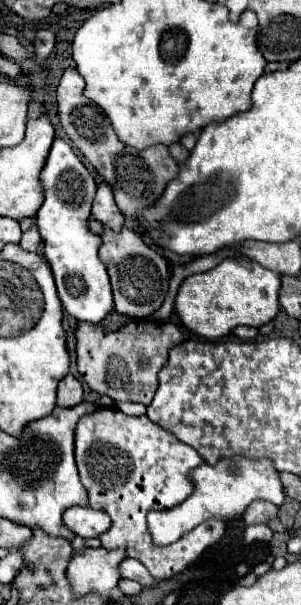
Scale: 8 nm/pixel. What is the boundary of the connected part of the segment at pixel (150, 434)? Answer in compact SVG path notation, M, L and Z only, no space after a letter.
M98 407L96 411L80 417L74 433L74 449L90 507L112 517L112 527L100 535L104 549L124 547L126 557L134 557L144 563L154 579L170 579L190 567L208 547L222 539L226 523L212 517L172 545L154 545L146 515L150 511L170 509L182 503L194 491L190 473L200 467L204 459L196 449L178 441L170 431L150 421L146 415L128 417L116 407Z

